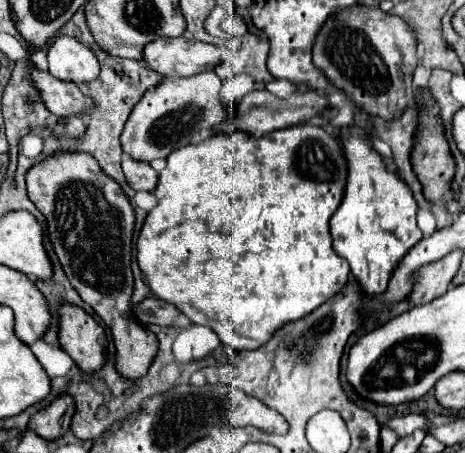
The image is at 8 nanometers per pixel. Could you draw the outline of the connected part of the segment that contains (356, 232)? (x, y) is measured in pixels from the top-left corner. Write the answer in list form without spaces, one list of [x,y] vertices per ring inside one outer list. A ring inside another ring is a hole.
[[[364,121],[362,125],[350,123],[336,129],[336,139],[340,141],[346,157],[348,179],[340,207],[330,219],[330,233],[336,253],[340,253],[340,257],[350,263],[350,271],[366,295],[374,297],[386,289],[396,263],[422,239],[422,231],[416,225],[418,207],[412,191],[374,151],[370,145],[372,131],[372,121]]]

